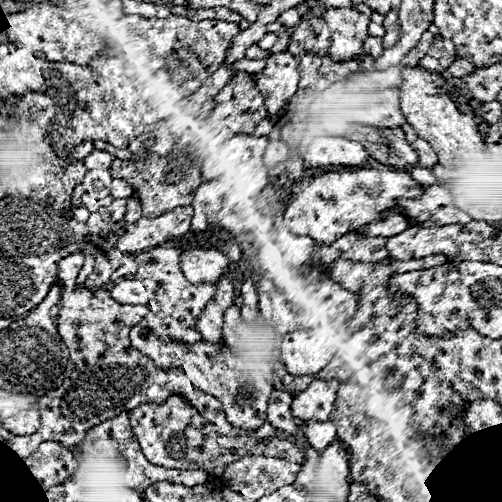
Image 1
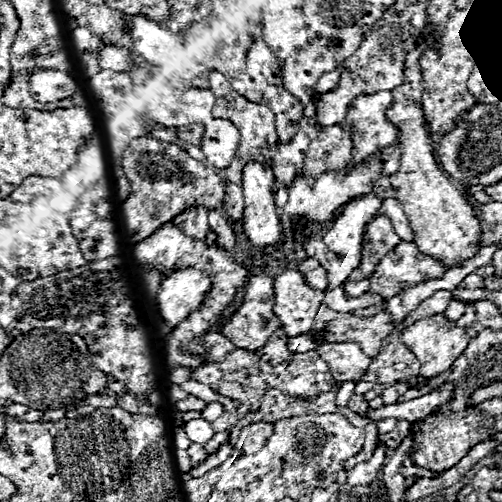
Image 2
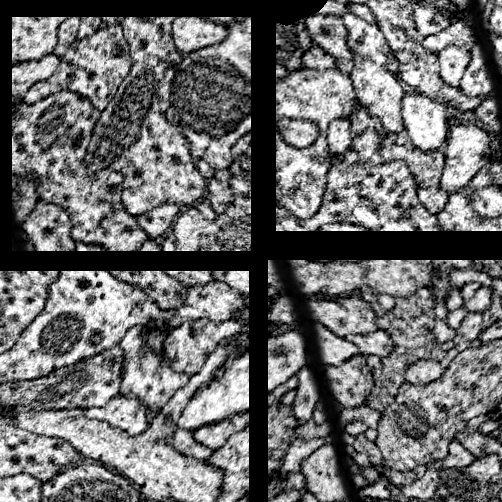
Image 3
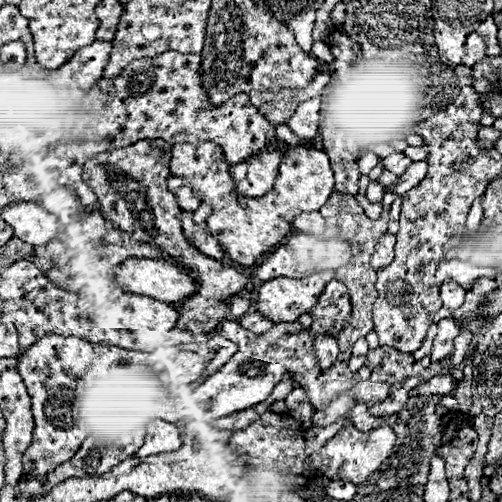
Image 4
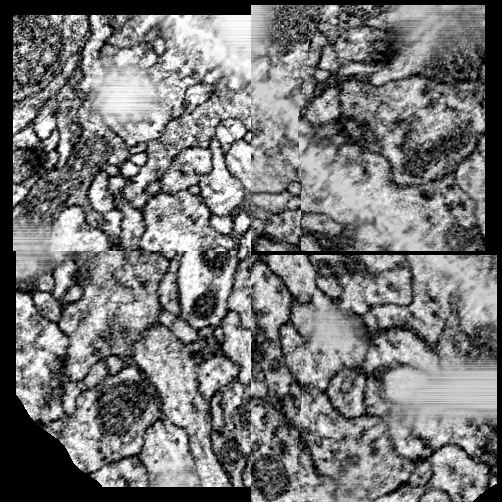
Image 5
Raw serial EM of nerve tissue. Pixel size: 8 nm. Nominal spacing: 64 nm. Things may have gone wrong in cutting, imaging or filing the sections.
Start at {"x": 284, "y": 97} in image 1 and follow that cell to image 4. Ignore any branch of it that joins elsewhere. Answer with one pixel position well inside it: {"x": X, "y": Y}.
{"x": 327, "y": 349}

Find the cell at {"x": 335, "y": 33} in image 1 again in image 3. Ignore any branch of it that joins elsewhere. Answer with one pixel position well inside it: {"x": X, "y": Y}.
{"x": 325, "y": 476}

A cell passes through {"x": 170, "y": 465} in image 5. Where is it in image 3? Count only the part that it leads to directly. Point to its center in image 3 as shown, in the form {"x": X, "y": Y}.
{"x": 10, "y": 452}

